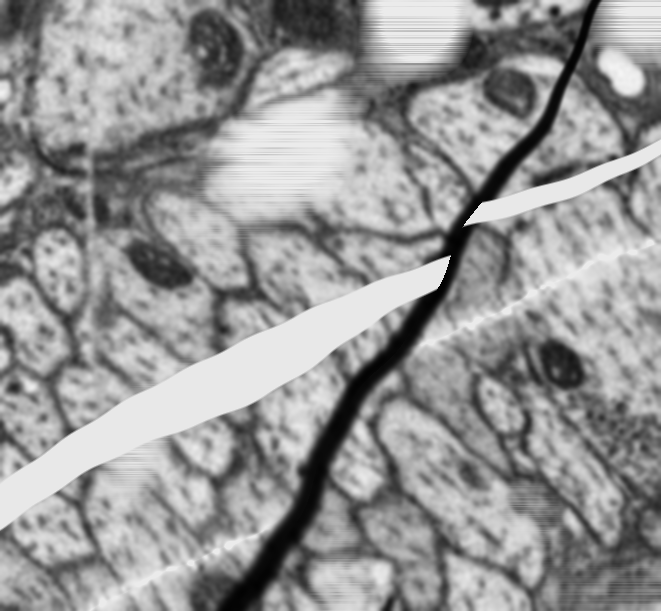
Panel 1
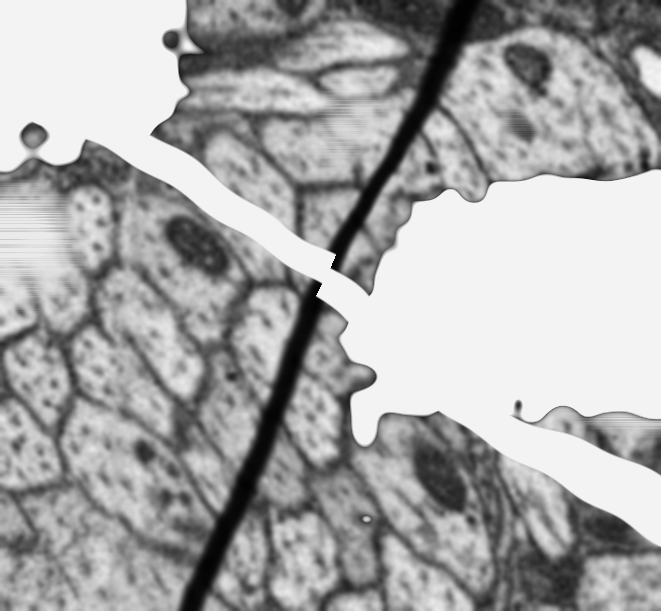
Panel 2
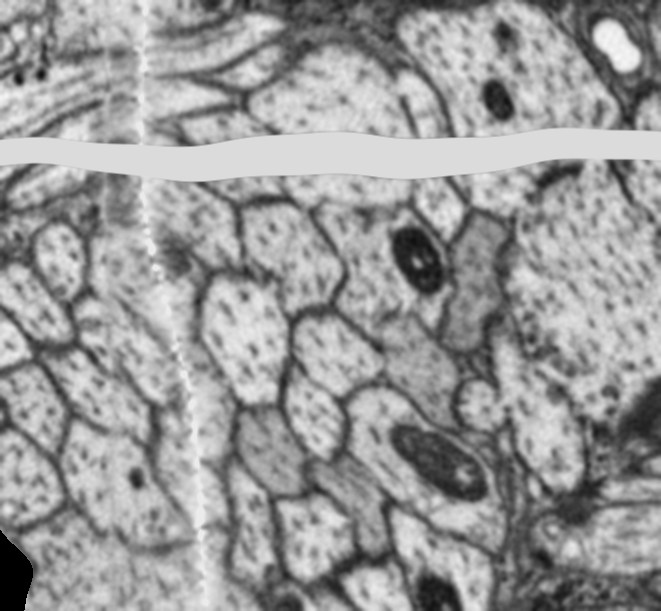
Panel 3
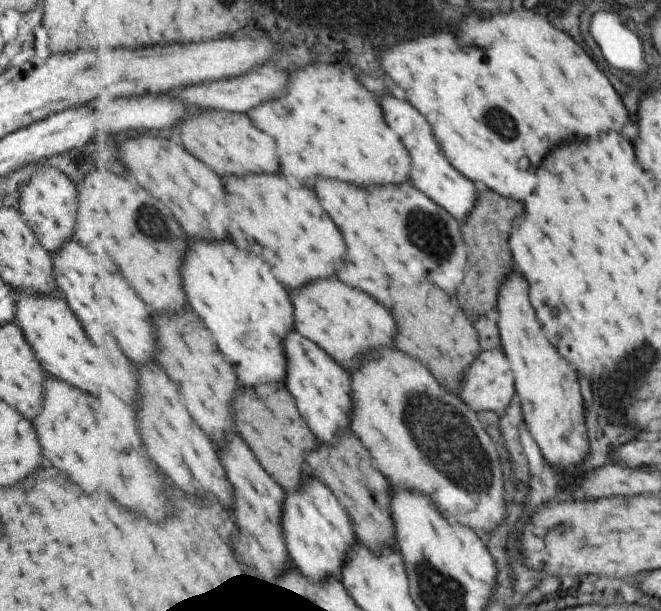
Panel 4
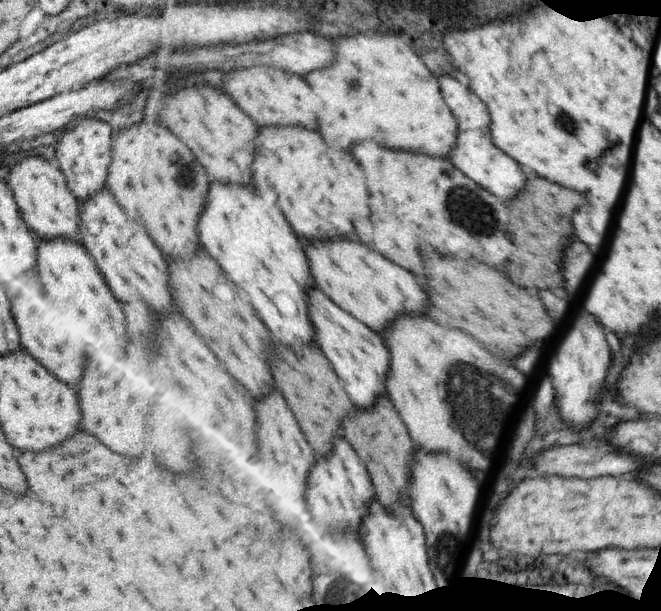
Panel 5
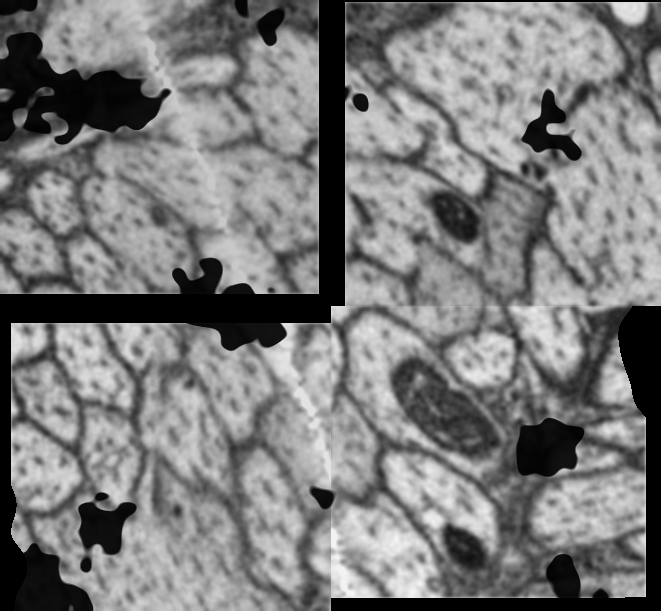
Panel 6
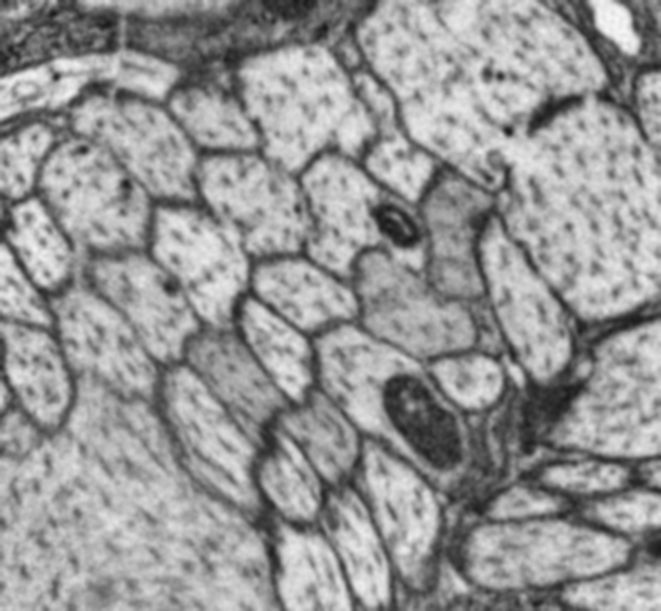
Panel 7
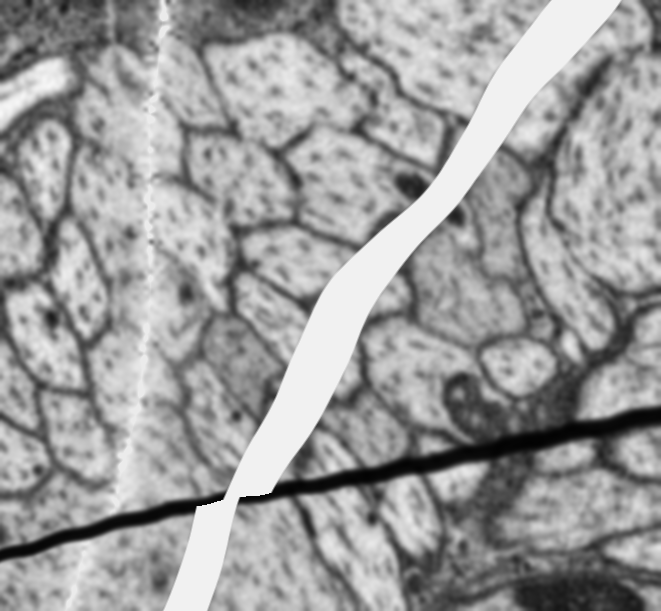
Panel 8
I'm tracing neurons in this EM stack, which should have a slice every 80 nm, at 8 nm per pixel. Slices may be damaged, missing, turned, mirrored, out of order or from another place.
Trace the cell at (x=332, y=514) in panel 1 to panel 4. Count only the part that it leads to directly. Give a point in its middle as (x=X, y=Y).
(x=259, y=413)

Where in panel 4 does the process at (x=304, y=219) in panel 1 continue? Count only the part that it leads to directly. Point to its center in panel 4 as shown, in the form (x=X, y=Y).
(x=229, y=142)

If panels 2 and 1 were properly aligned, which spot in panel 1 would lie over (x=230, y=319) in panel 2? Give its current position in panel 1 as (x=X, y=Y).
(x=201, y=322)

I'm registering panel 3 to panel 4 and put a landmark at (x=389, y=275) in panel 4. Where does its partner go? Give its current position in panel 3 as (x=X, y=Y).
(x=373, y=296)

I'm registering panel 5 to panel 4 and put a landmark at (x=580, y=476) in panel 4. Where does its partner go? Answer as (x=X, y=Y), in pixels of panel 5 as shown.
(x=584, y=453)

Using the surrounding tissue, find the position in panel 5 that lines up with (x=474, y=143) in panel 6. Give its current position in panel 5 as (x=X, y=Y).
(x=505, y=137)

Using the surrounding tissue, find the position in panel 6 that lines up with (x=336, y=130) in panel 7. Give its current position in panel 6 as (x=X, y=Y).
(x=362, y=125)

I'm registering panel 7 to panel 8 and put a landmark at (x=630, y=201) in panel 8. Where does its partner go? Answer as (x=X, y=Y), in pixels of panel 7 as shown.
(x=599, y=211)

